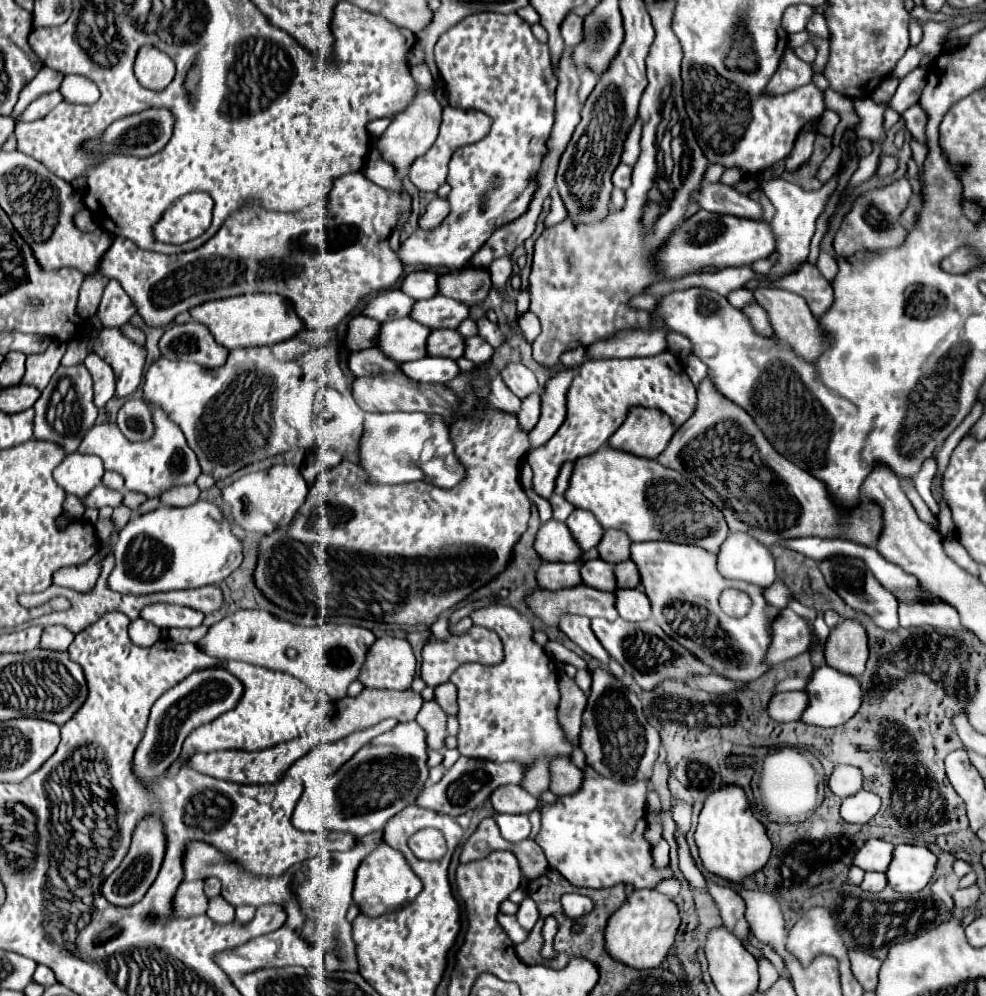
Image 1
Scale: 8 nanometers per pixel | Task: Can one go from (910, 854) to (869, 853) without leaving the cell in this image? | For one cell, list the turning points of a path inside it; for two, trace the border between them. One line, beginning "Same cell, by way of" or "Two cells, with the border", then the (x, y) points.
Two cells, with the border (886, 872), (889, 868), (889, 865), (891, 864), (891, 859), (895, 847)

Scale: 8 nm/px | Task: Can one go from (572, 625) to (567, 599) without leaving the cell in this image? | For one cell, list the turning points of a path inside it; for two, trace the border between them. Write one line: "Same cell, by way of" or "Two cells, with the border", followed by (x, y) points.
Two cells, with the border (558, 626), (558, 624), (560, 623), (560, 618), (566, 614), (582, 615), (590, 618)

